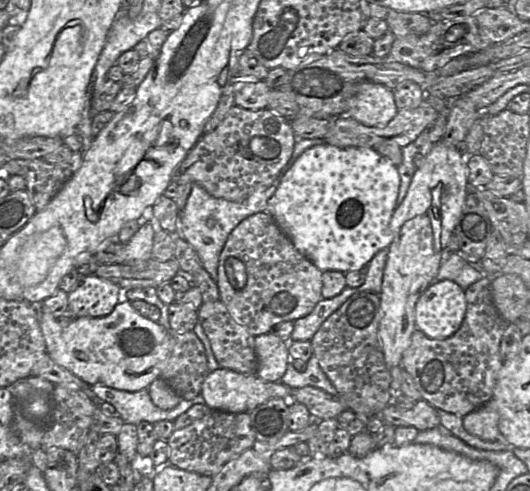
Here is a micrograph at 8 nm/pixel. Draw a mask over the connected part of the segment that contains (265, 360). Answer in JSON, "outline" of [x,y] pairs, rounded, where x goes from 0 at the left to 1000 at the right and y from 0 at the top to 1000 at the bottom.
{"outline":[[[508,676],[481,684],[481,713],[487,729],[483,764],[498,776],[530,778],[547,737],[543,697]]]}

